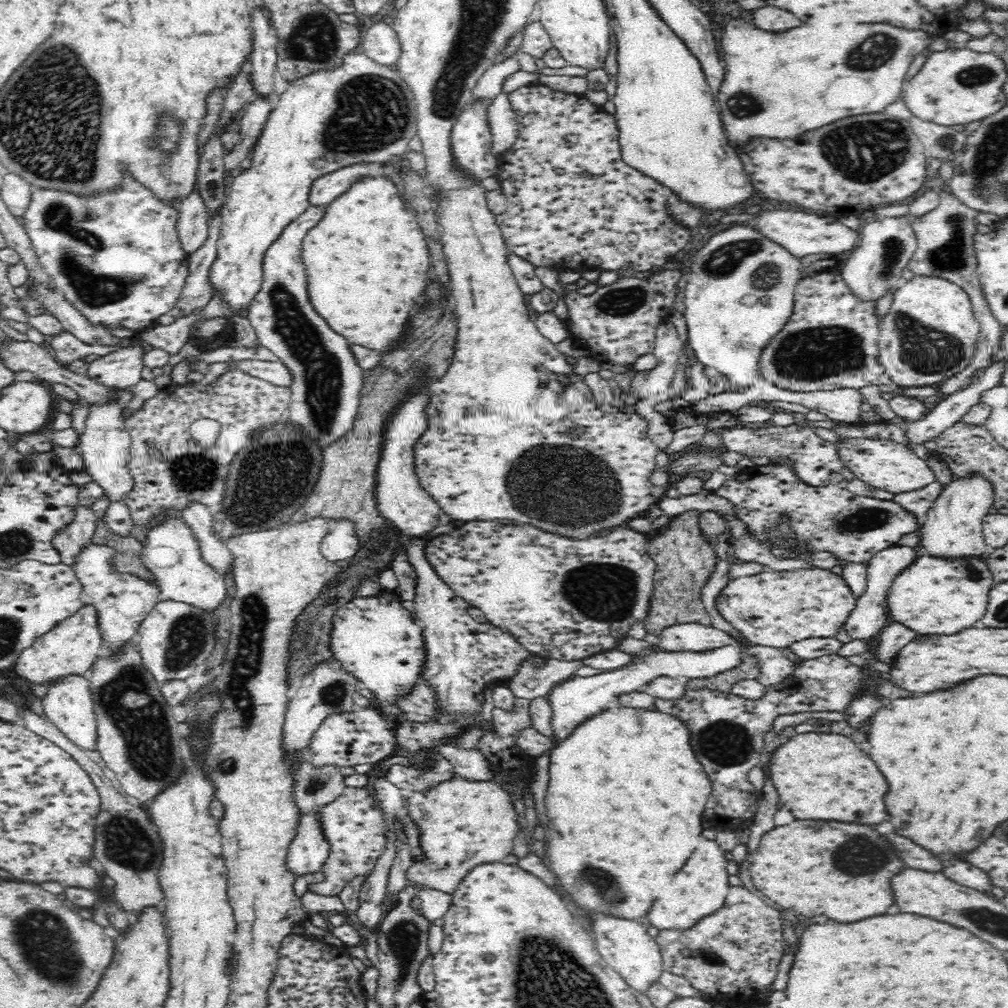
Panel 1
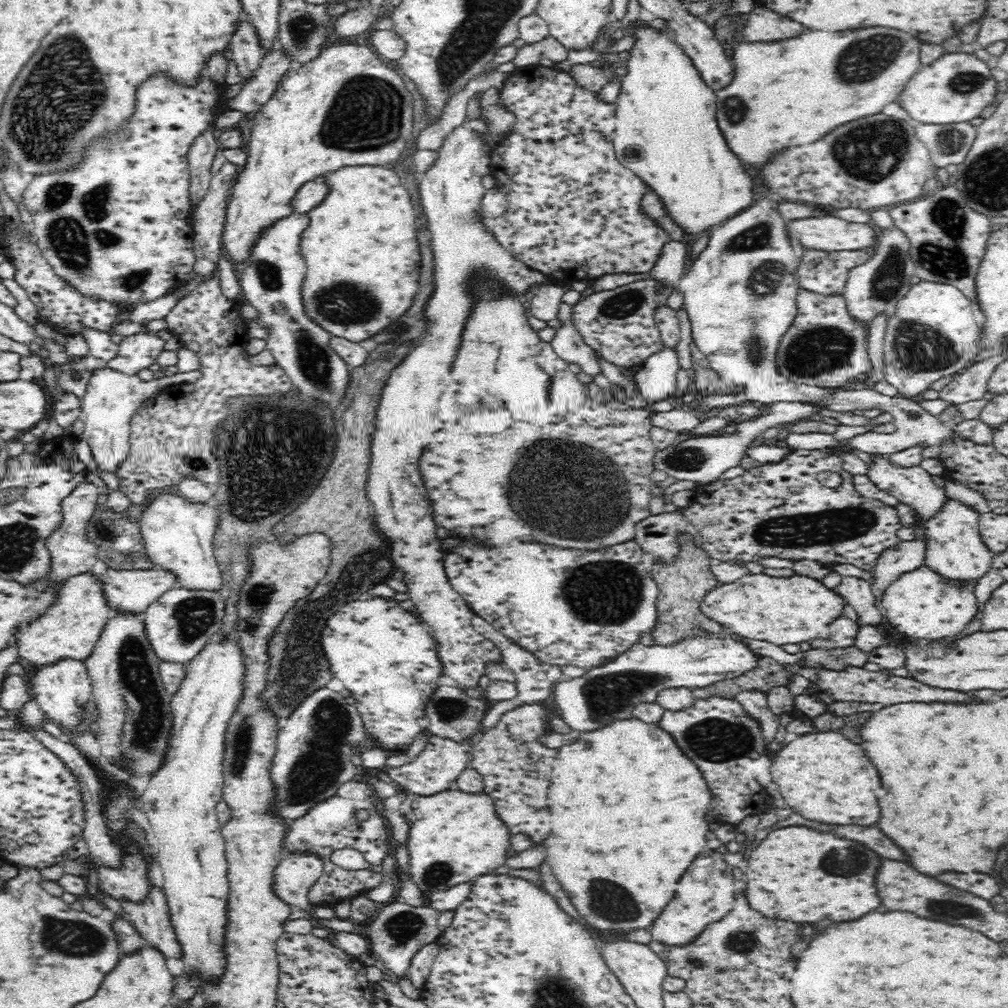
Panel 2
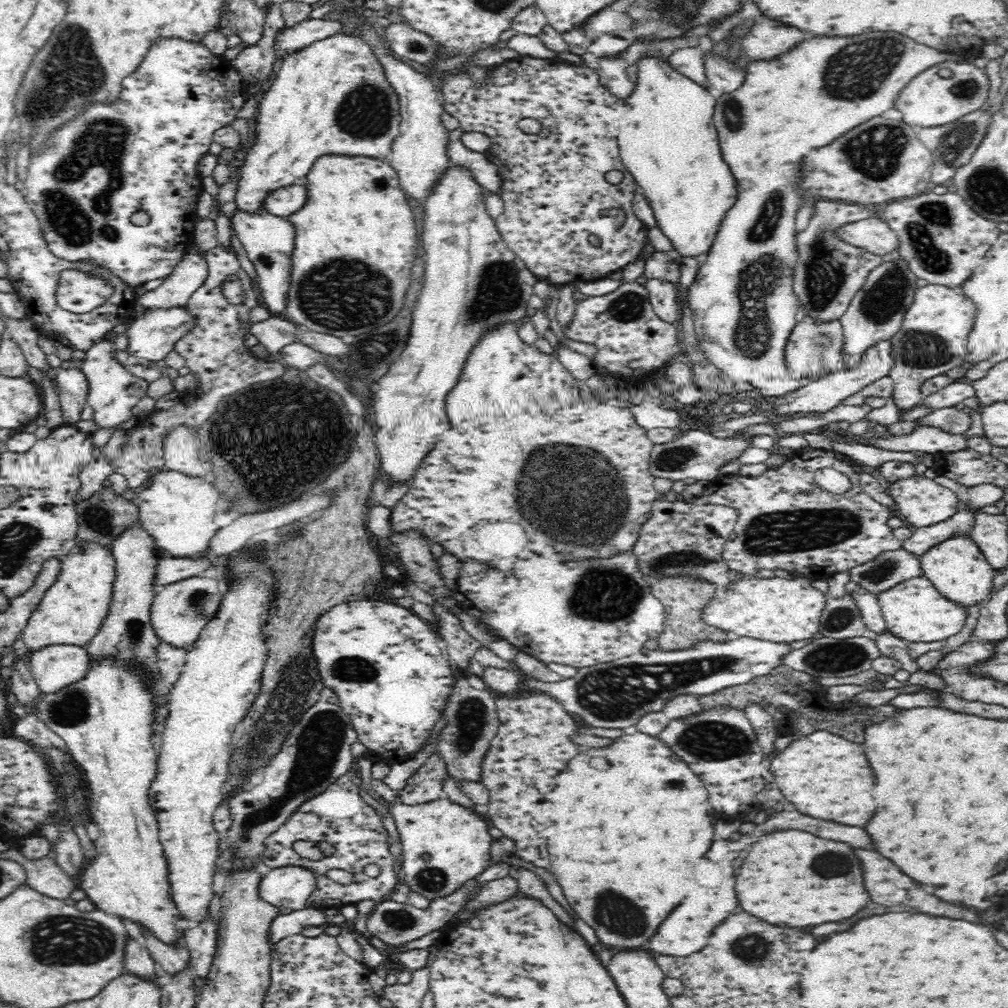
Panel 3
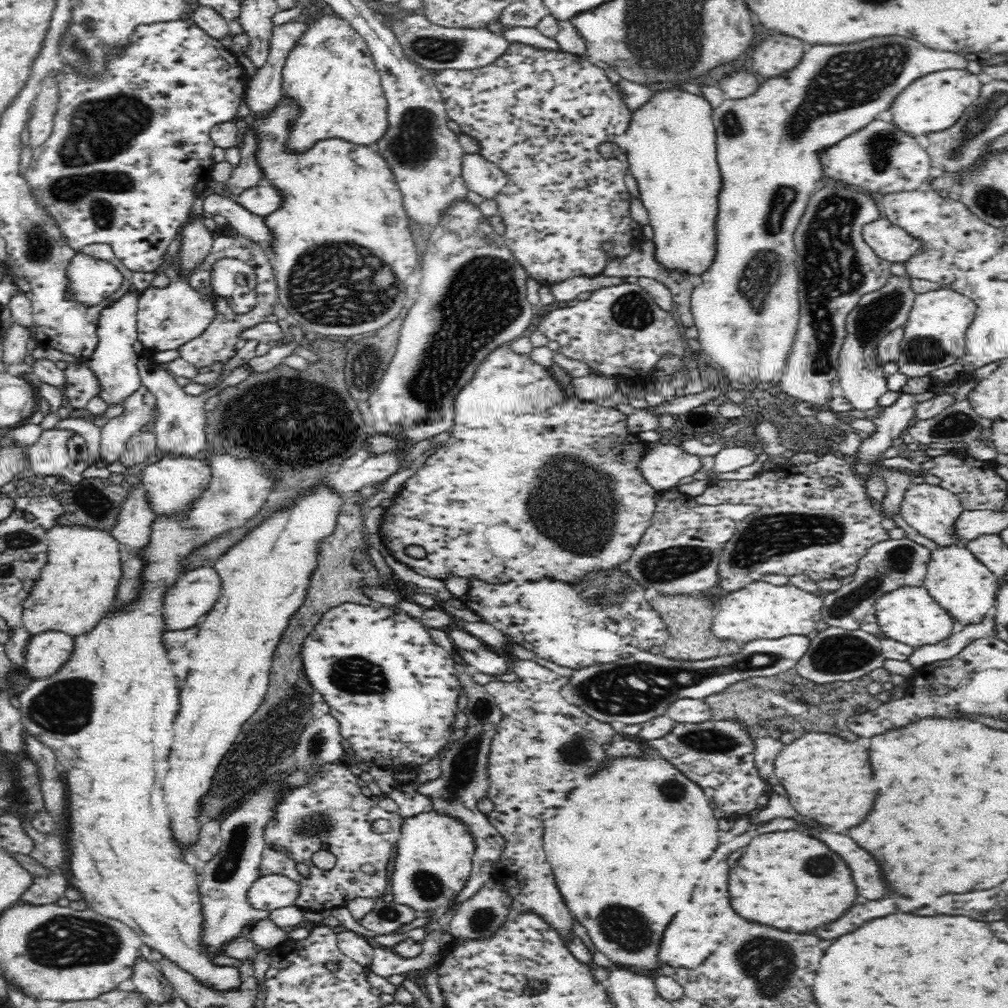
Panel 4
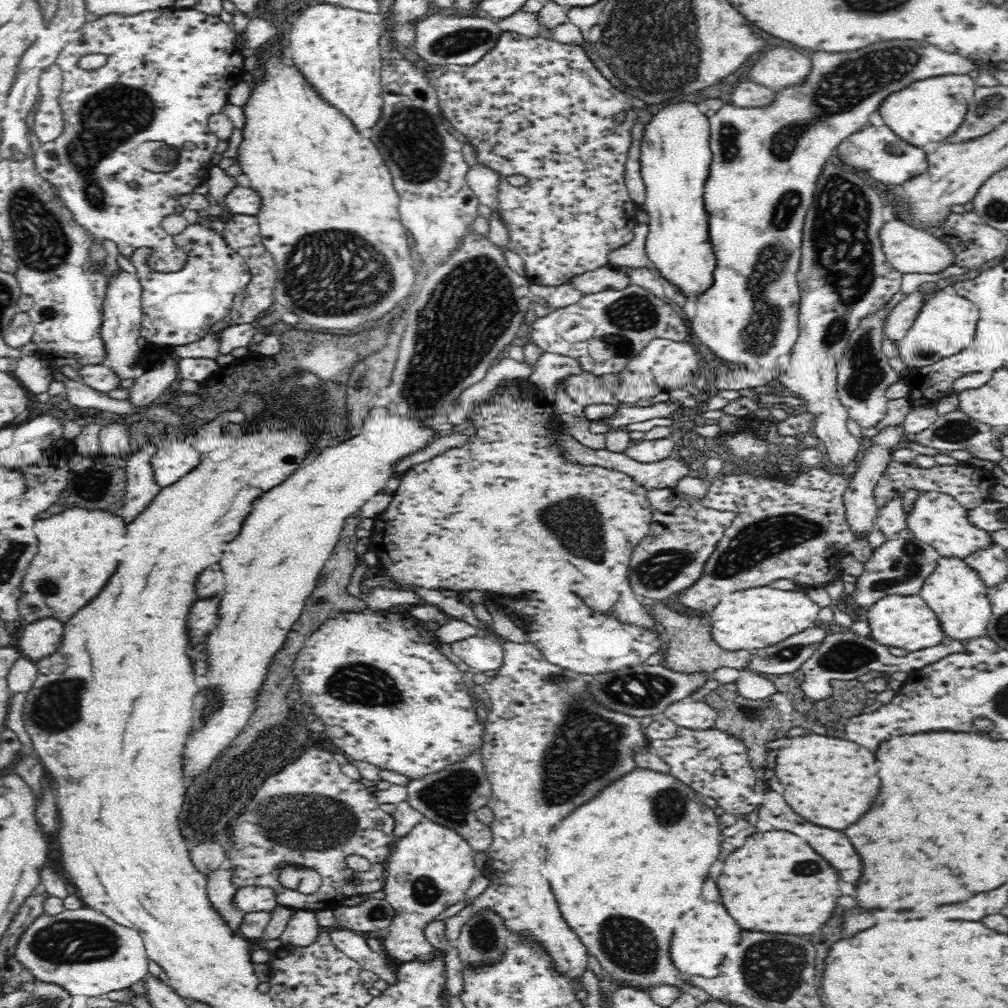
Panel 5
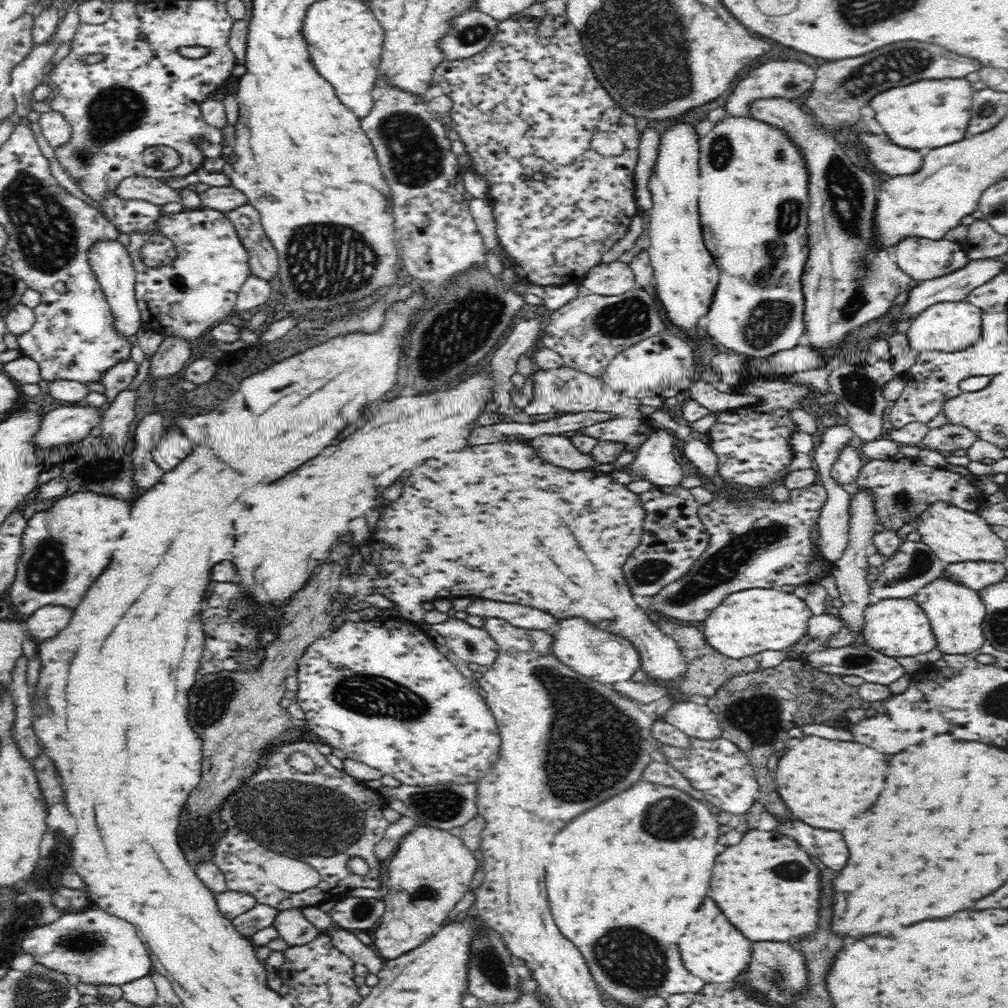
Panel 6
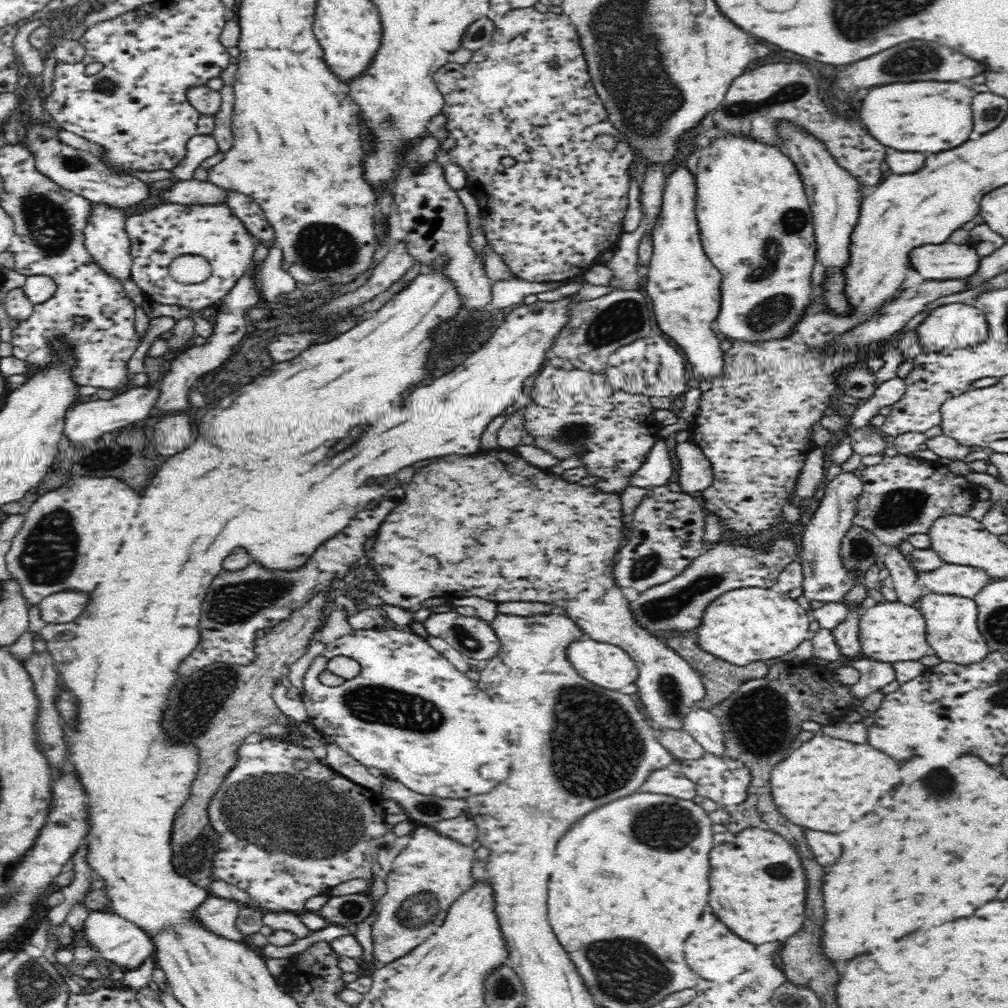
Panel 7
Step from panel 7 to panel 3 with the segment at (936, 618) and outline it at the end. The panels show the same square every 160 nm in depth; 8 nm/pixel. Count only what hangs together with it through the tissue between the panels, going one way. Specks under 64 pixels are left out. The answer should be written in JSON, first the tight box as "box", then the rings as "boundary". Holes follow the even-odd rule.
{"box":[920,532,996,607],"boundary":[[[956,532],[947,539],[929,548],[920,558],[922,574],[948,599],[968,607],[982,604],[993,594],[996,569],[988,562],[986,555],[976,545],[971,533]]]}

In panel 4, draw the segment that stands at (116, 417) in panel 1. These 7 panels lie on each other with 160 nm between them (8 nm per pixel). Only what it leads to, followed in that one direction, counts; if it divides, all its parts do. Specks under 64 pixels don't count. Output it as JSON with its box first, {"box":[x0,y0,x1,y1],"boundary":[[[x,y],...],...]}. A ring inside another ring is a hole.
{"box":[83,290,142,406],"boundary":[[[130,290],[126,296],[123,296],[114,302],[110,308],[106,308],[100,316],[100,324],[98,330],[98,344],[94,352],[83,360],[92,374],[96,376],[99,386],[97,392],[98,398],[108,404],[108,406],[116,406],[116,404],[125,404],[130,396],[135,395],[142,386],[140,375],[137,369],[137,358],[141,352],[137,347],[137,314],[139,309],[140,292]]]}

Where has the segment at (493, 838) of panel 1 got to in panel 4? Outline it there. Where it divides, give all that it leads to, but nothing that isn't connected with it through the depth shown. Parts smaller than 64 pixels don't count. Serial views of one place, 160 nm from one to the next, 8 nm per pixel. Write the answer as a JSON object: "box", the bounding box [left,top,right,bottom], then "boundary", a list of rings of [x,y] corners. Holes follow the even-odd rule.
{"box":[389,808,476,912],"boundary":[[[433,808],[430,812],[403,817],[396,850],[394,872],[389,880],[389,892],[393,894],[394,901],[407,904],[418,912],[429,912],[432,909],[441,911],[448,907],[451,900],[468,882],[476,852],[476,839],[464,821]]]}

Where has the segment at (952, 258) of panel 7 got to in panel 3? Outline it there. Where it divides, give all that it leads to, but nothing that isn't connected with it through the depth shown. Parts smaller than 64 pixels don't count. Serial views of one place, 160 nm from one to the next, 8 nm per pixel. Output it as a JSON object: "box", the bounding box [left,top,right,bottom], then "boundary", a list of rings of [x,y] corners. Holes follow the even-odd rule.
{"box":[833,216,898,255],"boundary":[[[872,216],[833,230],[834,239],[875,255],[898,250],[898,236],[884,221]]]}

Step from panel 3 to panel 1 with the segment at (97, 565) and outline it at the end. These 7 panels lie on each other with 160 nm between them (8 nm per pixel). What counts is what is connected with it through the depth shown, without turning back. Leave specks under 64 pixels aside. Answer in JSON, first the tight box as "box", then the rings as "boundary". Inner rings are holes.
{"box":[14,604,104,686],"boundary":[[[88,604],[75,616],[60,623],[54,631],[40,636],[31,648],[24,650],[14,666],[14,674],[32,686],[46,686],[67,679],[68,676],[86,676],[95,663],[103,657],[104,643],[98,630],[98,617],[94,607]]]}

